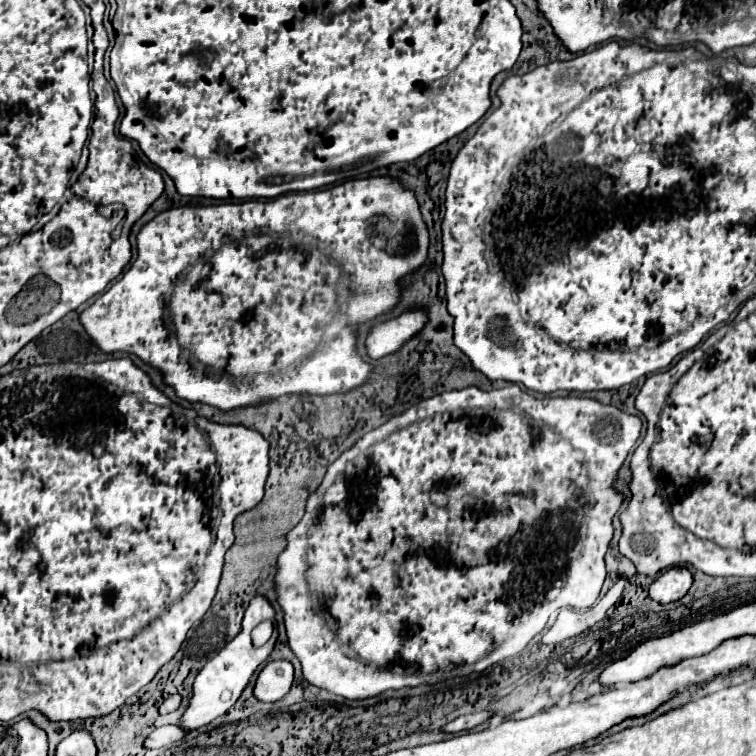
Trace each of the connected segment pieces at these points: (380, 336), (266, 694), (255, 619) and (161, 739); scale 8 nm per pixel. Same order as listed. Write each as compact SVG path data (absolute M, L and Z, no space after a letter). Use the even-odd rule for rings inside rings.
M408 311L398 319L376 325L370 337L366 339L368 355L372 359L380 359L388 353L398 351L404 341L408 341L412 335L416 335L424 327L424 323L426 323L426 315L422 311Z
M270 661L258 675L254 685L254 697L264 703L280 701L292 685L294 667L290 661Z
M256 595L246 613L244 613L244 619L242 619L242 629L240 633L228 643L222 647L222 651L210 659L202 671L198 673L196 681L194 681L194 695L192 695L192 701L188 705L188 709L184 711L182 715L182 725L188 727L188 729L196 729L196 727L202 727L202 725L208 725L212 719L224 715L240 697L240 693L244 691L244 687L248 685L250 677L254 675L254 671L258 669L258 665L262 665L268 655L272 653L274 649L274 643L276 643L276 637L278 637L278 630L276 628L276 619L274 619L274 609L270 607L270 603L266 601L266 597L262 595ZM262 621L272 621L274 625L274 631L272 631L272 637L264 643L264 645L254 645L252 641L252 631L258 623Z
M164 725L164 727L158 727L156 731L152 731L146 739L146 747L148 749L160 749L160 747L168 747L168 745L174 745L176 741L184 739L188 733L188 729L180 727L180 725Z

